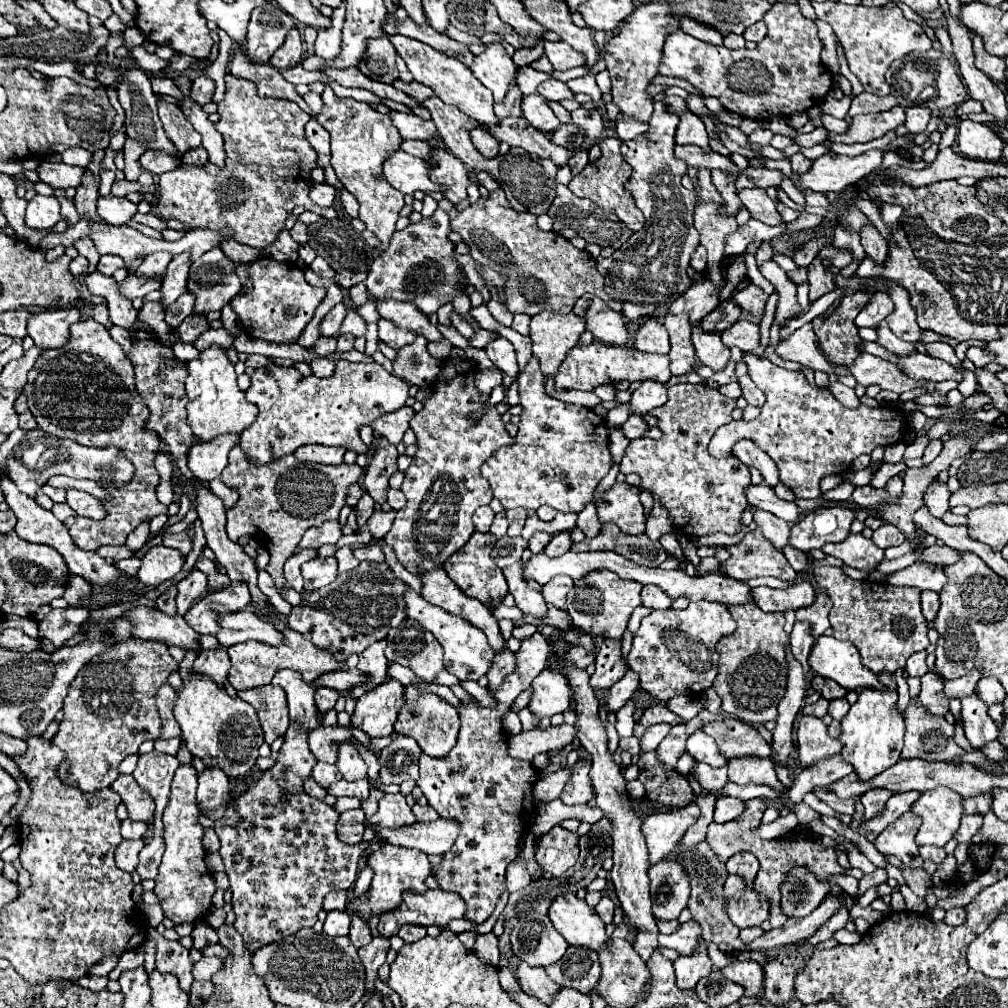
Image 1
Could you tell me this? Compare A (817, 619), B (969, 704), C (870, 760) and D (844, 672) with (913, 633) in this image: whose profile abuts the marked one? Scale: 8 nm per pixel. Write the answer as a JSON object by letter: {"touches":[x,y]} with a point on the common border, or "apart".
{"A":{"touches":[831,605]},"B":"apart","C":{"touches":[885,671]},"D":{"touches":[857,652]}}

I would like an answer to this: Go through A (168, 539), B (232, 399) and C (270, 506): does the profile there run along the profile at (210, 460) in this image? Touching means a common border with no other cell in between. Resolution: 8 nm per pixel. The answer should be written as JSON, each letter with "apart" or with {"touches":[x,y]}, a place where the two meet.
{"A":"apart","B":{"touches":[220,434]},"C":{"touches":[228,458]}}

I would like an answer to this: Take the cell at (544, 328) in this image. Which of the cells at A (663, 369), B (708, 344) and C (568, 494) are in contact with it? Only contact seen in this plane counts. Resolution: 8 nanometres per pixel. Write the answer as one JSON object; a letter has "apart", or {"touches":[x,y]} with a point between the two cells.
{"A":{"touches":[564,358]},"B":"apart","C":{"touches":[540,366]}}

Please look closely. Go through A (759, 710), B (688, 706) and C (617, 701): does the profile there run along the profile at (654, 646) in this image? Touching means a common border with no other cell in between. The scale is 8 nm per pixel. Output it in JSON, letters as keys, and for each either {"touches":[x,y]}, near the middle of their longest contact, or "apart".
{"A":{"touches":[720,640]},"B":{"touches":[681,695]},"C":{"touches":[638,676]}}

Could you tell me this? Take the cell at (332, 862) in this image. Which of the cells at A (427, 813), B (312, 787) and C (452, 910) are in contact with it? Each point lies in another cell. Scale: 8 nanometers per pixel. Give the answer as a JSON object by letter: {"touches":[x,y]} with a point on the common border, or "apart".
{"A":"apart","B":{"touches":[307,792]},"C":"apart"}

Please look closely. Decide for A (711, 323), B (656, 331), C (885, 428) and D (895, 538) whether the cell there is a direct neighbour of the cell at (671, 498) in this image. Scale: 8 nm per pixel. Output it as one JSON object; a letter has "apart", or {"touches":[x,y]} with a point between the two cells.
{"A":"apart","B":"apart","C":{"touches":[711,439]},"D":"apart"}

